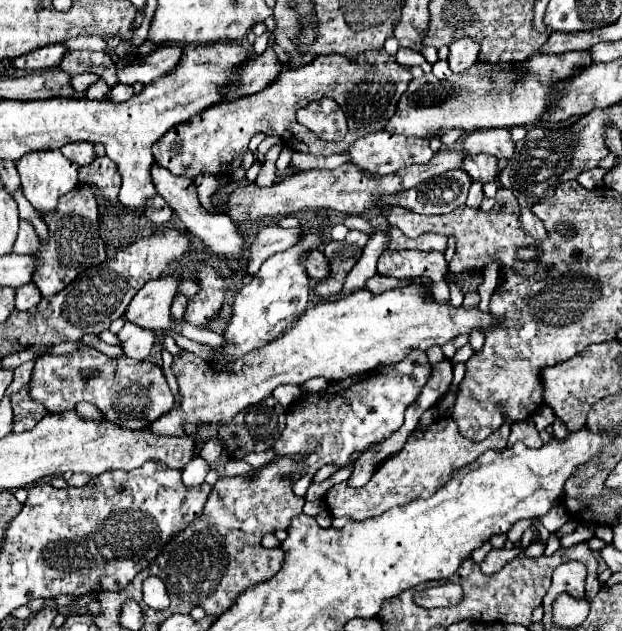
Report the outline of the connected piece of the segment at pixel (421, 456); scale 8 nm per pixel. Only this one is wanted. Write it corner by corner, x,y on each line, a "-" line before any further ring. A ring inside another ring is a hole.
451,416
439,418
431,426
425,426
419,438
415,436
415,432
411,432
403,450
393,454
393,458
383,460
363,488
351,488
347,480
339,482
325,492
323,502
333,518
347,516
353,520
365,520
371,516
379,516
393,506
403,506
417,498
429,498
431,494
435,494
439,486
443,486
449,480
449,476
457,468
471,464
489,448
505,448
509,430
509,424
503,424
499,430
495,430
495,434
491,434
485,440
485,444
473,444
459,434
455,420

